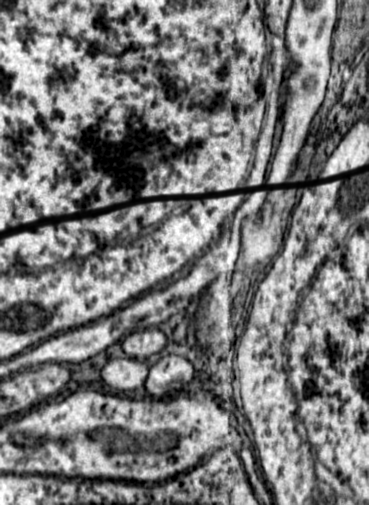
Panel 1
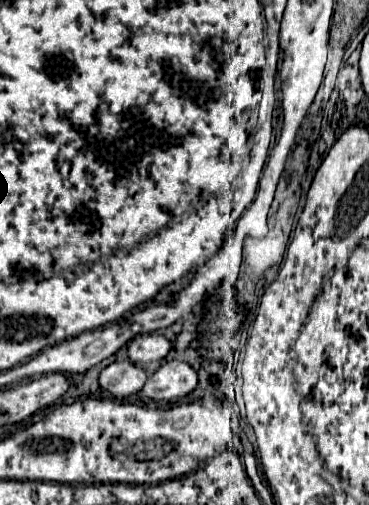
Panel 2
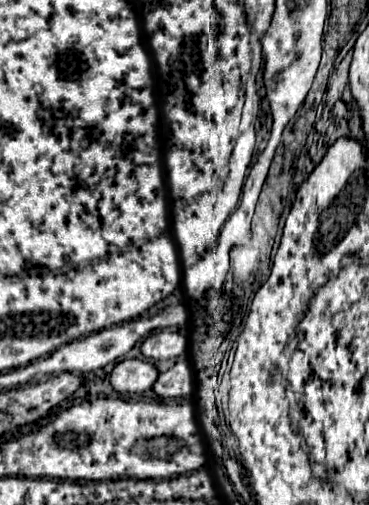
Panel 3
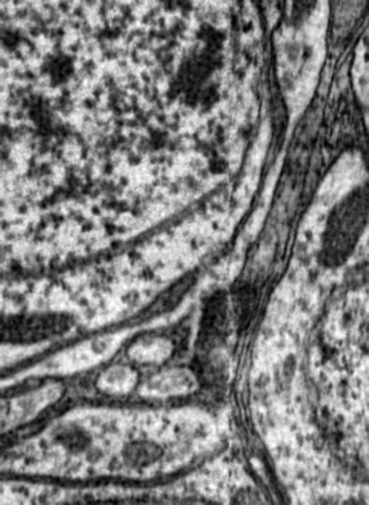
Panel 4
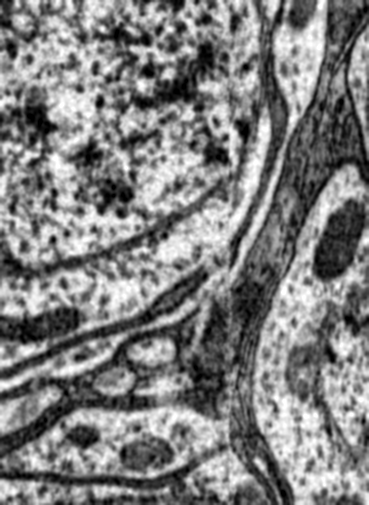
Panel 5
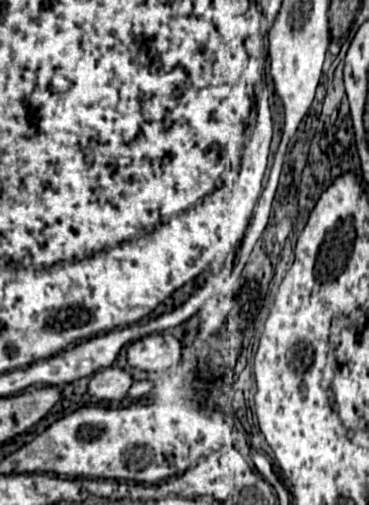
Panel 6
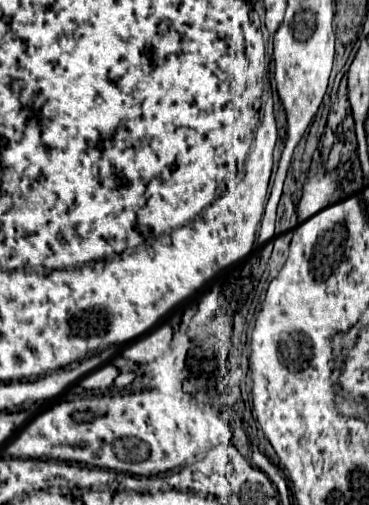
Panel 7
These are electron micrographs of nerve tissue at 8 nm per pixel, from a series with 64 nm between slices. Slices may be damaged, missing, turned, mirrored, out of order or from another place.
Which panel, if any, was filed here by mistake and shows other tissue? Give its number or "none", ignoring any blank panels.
none

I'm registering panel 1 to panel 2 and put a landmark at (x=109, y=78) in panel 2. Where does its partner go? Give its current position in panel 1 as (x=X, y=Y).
(x=111, y=88)

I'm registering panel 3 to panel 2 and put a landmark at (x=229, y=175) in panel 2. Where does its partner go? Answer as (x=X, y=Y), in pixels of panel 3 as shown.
(x=211, y=180)

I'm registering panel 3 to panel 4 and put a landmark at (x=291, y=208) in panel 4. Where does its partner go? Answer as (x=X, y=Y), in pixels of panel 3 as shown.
(x=276, y=212)

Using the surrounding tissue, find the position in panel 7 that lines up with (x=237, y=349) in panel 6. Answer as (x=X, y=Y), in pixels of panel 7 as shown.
(x=227, y=335)

